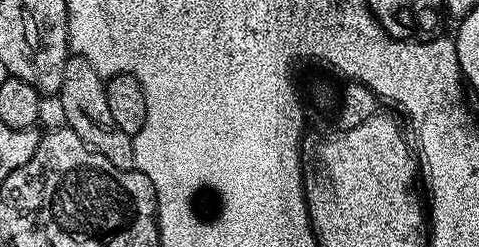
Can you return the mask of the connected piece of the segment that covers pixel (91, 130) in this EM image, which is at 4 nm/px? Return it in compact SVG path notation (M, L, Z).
M70 55L63 67L63 83L59 94L61 100L61 113L65 116L64 124L83 139L83 143L90 145L107 163L112 163L114 167L132 170L133 164L133 139L127 135L127 131L122 131L111 116L110 109L107 108L107 95L105 94L105 81L100 73L87 63L87 59Z

